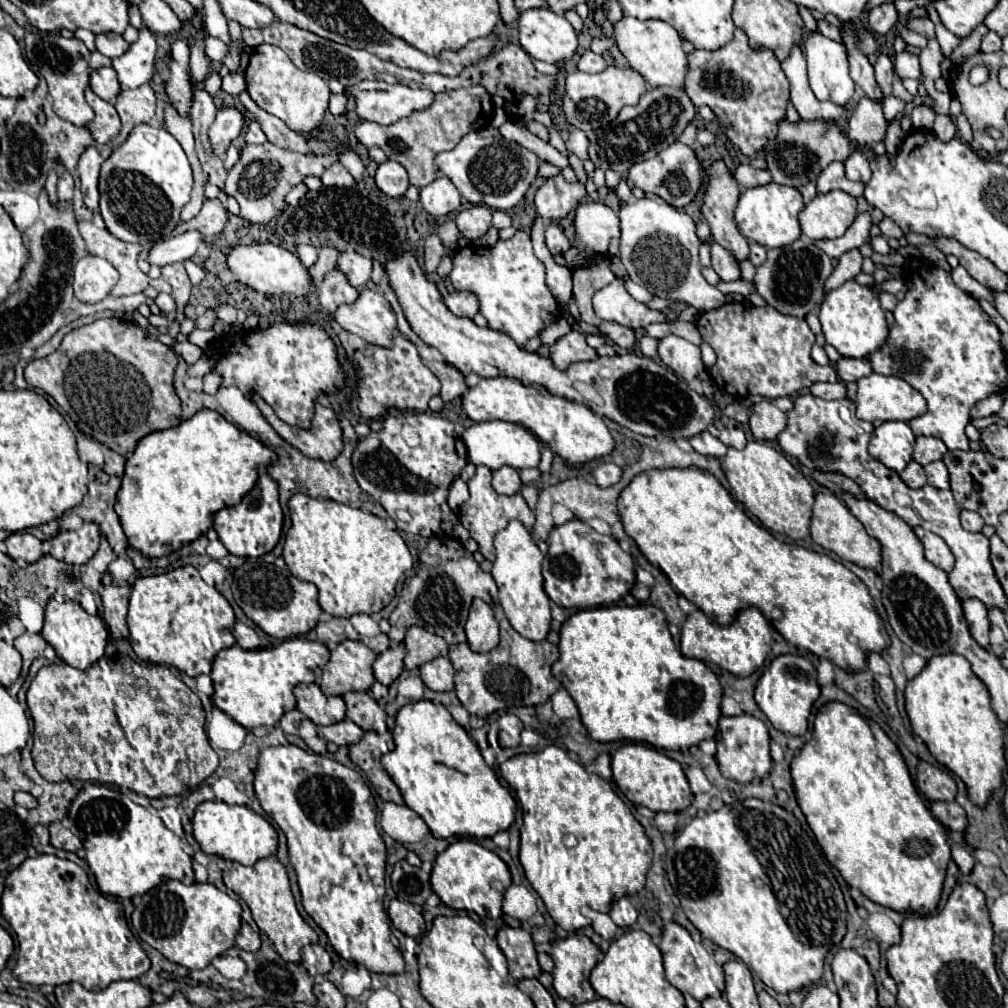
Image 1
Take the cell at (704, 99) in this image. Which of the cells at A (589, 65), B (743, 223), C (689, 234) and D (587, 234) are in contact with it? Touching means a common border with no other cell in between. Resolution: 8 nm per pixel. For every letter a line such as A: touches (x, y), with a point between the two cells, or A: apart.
A: apart
B: apart
C: apart
D: apart

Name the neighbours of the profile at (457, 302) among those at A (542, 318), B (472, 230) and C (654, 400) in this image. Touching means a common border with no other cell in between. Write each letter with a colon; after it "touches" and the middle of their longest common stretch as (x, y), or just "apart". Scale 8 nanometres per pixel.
A: touches (472, 293)
B: apart
C: touches (452, 311)

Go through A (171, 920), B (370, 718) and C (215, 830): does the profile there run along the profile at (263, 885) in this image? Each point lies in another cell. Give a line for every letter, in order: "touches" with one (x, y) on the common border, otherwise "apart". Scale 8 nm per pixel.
A: touches (235, 896)
B: apart
C: touches (254, 864)

